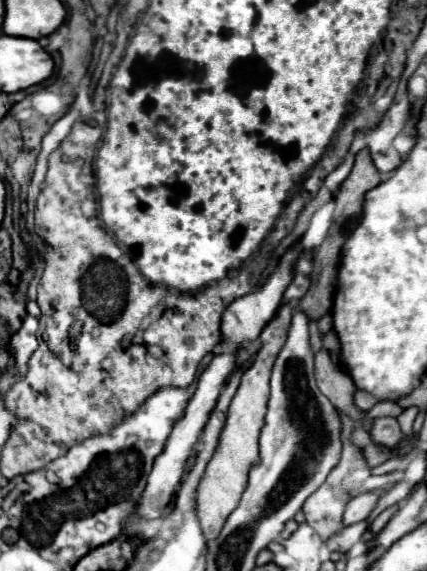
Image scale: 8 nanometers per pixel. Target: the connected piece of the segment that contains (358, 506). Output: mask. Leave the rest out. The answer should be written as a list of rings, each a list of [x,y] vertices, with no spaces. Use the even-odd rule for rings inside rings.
[[[375,489],[375,491],[367,491],[363,495],[353,497],[347,503],[347,509],[345,509],[345,515],[343,515],[343,525],[353,525],[353,523],[367,519],[367,515],[377,507],[377,501],[385,491],[387,489]]]

